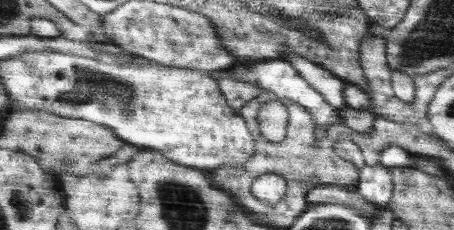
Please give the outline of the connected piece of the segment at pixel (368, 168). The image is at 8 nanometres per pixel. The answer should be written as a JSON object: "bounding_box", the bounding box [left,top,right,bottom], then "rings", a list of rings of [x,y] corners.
{"bounding_box":[357,164,394,207],"rings":[[[365,164],[358,174],[357,190],[370,202],[386,207],[394,190],[390,171],[384,165]]]}

